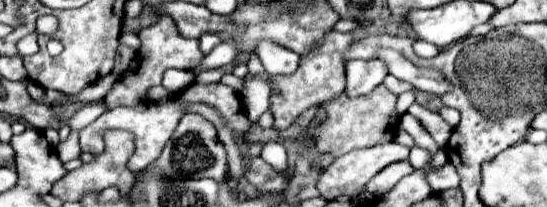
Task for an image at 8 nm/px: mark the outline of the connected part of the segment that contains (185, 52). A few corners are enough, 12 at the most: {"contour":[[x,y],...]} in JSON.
{"contour":[[172,16],[140,34],[130,68],[106,94],[108,108],[146,100],[163,68],[202,61],[196,40],[182,38]]}

